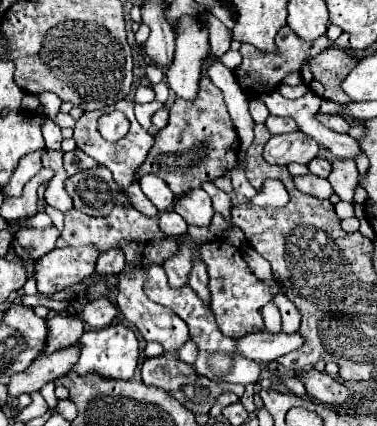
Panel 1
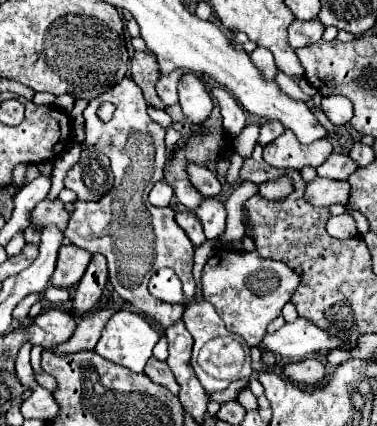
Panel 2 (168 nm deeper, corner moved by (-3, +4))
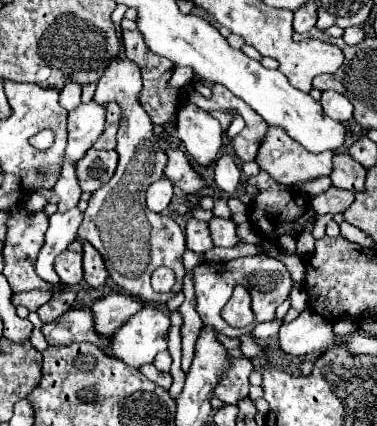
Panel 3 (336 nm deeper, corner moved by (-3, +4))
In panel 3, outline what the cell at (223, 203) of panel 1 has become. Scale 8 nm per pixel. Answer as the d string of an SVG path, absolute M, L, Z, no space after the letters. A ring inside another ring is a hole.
M168 147L166 155L168 163L164 167L164 177L170 179L172 185L184 193L198 193L204 187L204 179L190 167L186 155L180 149L172 147Z

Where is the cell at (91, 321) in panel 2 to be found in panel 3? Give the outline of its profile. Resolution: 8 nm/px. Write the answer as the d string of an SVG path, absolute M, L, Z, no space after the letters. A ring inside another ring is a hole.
M108 295L104 299L100 299L98 303L92 305L92 313L94 313L94 327L100 335L108 337L114 331L118 331L124 323L128 323L128 319L138 313L144 307L144 303L140 303L134 297L128 295Z

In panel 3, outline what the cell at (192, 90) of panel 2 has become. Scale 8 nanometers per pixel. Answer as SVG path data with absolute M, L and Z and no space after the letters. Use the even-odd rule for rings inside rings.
M184 103L178 113L178 137L186 153L202 167L210 167L222 151L220 123L208 111Z

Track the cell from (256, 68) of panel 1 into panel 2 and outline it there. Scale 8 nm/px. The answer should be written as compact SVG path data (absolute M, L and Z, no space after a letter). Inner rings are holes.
M314 19L314 21L292 21L292 25L288 27L288 41L294 47L308 47L316 41L322 39L324 33L324 25Z

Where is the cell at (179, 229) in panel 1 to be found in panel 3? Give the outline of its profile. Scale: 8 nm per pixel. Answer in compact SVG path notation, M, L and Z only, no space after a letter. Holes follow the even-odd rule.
M188 219L186 223L186 247L194 253L206 253L214 247L208 231L208 223L198 219Z

